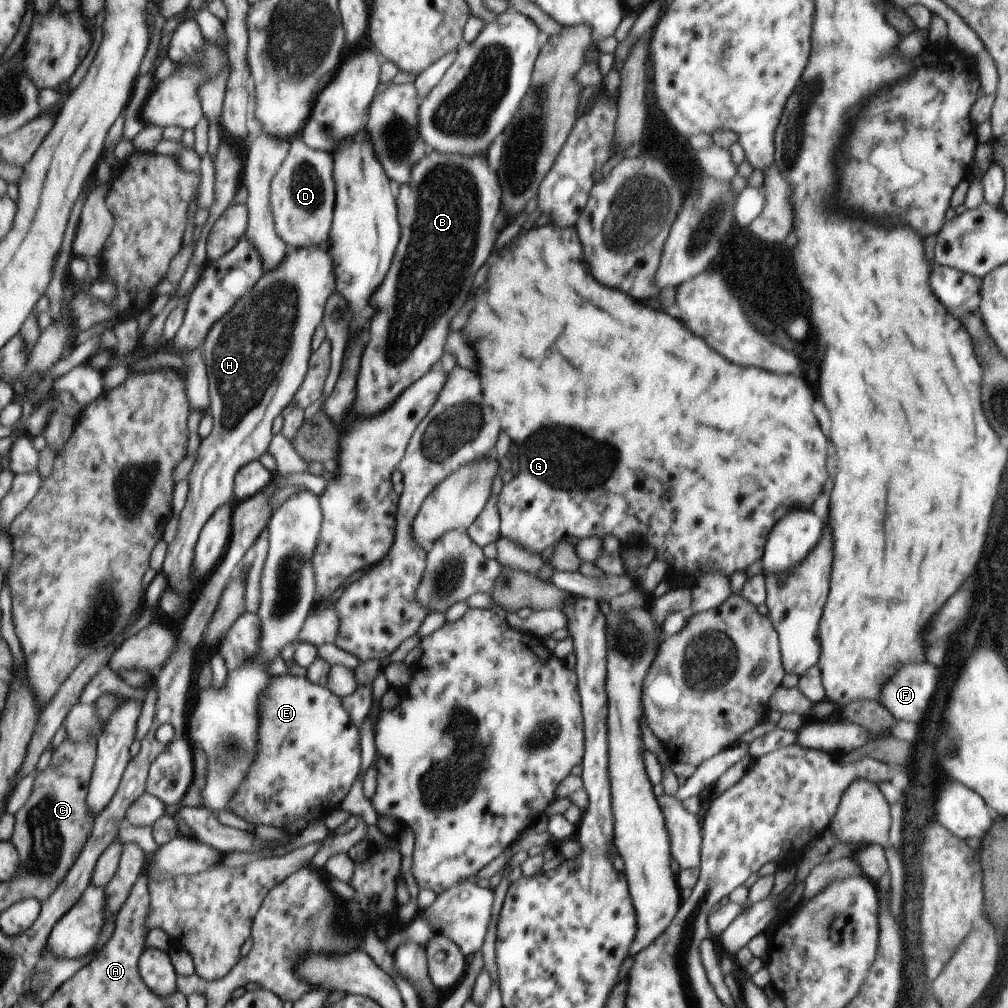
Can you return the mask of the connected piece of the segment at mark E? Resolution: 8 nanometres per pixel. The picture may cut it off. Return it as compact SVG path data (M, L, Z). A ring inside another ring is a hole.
M274 676L274 680L271 680L270 686L265 692L262 692L262 704L261 704L261 730L259 730L259 746L257 760L255 764L251 766L247 778L243 780L243 784L239 786L239 790L235 792L233 800L231 800L230 808L235 812L239 818L243 818L245 822L249 822L253 825L267 825L272 827L281 828L287 823L292 822L297 818L304 818L307 824L313 820L323 821L328 814L331 814L333 810L343 802L343 798L347 796L353 780L357 777L360 769L360 748L359 748L359 732L357 727L347 716L347 710L343 706L343 699L339 698L337 694L331 692L330 688L323 688L318 684L313 684L306 676Z

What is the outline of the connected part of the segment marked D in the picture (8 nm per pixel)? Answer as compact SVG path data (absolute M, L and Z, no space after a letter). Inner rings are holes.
M296 137L290 143L290 151L272 180L270 188L271 210L275 218L275 230L277 234L290 242L293 247L299 244L323 244L329 240L329 232L333 226L333 214L335 214L335 200L338 196L338 184L335 182L335 159L326 150L311 150L310 145L305 144L300 137Z

